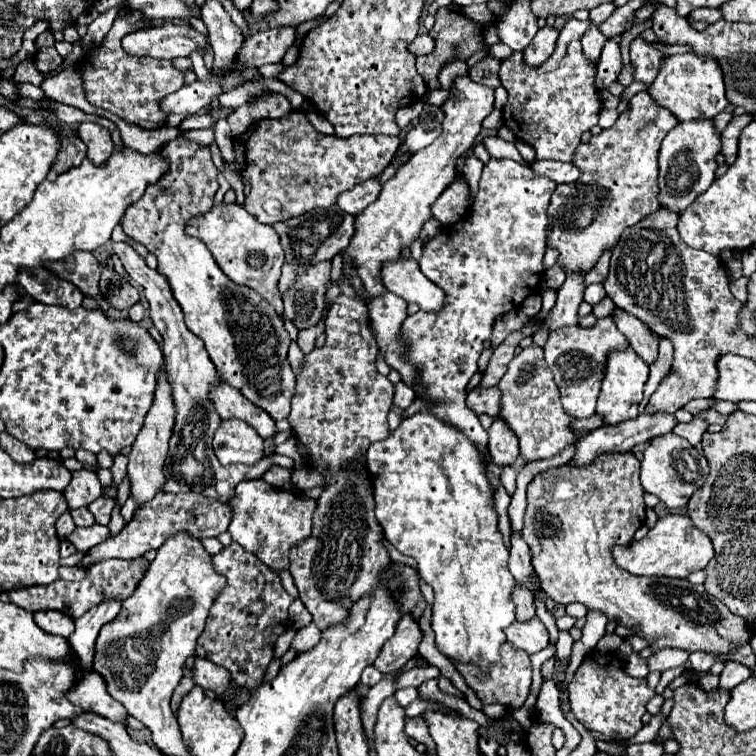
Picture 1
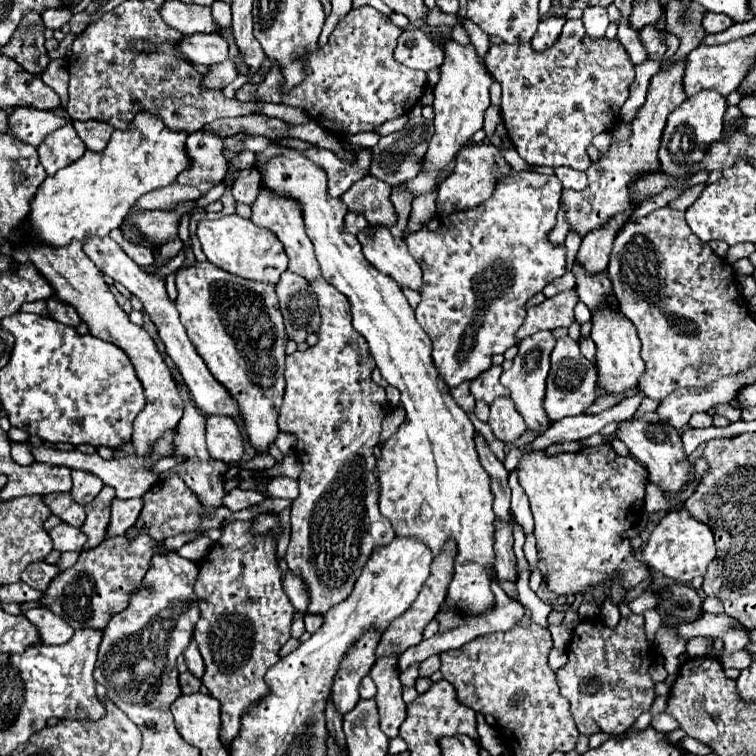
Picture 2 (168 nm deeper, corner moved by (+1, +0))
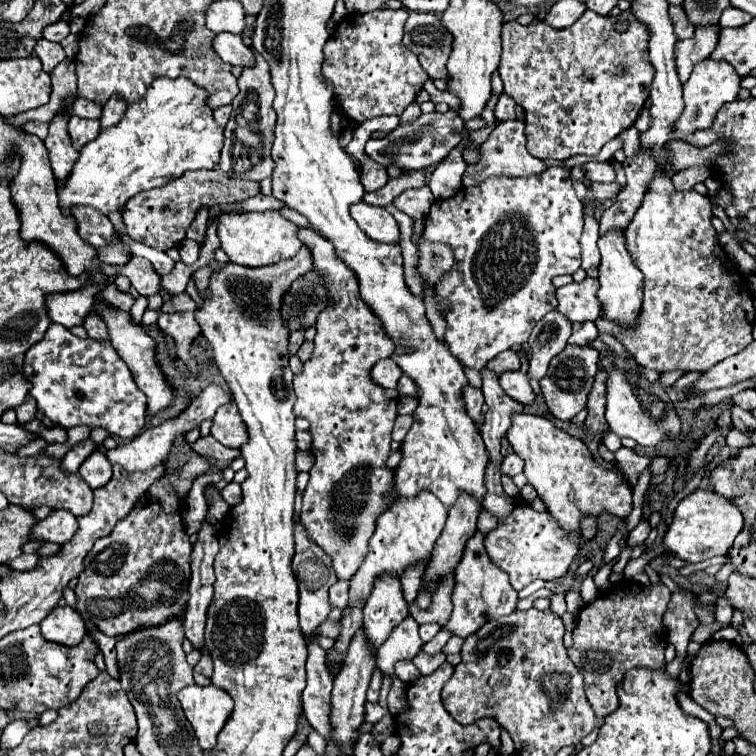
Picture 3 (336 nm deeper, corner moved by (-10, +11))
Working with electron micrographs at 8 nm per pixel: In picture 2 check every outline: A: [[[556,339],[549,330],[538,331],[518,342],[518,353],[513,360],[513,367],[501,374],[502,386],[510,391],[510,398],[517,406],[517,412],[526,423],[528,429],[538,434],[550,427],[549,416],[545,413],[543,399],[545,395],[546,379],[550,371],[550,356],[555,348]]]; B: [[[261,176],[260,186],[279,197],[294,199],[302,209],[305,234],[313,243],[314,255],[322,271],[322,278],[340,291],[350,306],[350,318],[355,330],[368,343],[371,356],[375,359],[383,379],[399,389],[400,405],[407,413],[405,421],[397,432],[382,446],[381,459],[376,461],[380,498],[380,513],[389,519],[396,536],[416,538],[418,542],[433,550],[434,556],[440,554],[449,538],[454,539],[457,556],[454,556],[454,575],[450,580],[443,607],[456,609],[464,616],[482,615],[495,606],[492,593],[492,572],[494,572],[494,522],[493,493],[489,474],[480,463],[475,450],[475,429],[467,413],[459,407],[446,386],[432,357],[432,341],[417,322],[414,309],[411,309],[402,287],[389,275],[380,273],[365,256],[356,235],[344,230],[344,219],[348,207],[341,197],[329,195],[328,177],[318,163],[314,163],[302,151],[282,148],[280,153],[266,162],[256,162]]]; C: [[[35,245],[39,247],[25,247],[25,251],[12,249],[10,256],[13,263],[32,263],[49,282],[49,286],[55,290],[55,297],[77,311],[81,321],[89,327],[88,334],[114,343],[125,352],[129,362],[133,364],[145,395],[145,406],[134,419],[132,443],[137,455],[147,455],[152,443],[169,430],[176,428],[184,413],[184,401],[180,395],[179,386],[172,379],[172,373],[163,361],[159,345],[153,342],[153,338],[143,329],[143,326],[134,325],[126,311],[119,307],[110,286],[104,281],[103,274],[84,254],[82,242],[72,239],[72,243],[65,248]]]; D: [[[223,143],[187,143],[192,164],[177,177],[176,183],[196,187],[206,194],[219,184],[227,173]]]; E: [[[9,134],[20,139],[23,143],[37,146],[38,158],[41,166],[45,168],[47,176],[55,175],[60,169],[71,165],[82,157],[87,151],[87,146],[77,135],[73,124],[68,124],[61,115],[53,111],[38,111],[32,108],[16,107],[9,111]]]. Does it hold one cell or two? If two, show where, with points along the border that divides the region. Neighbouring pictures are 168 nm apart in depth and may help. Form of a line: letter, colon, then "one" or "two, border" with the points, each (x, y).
A: one
B: one
C: one
D: one
E: two, border (67, 124), (53, 130), (38, 147)

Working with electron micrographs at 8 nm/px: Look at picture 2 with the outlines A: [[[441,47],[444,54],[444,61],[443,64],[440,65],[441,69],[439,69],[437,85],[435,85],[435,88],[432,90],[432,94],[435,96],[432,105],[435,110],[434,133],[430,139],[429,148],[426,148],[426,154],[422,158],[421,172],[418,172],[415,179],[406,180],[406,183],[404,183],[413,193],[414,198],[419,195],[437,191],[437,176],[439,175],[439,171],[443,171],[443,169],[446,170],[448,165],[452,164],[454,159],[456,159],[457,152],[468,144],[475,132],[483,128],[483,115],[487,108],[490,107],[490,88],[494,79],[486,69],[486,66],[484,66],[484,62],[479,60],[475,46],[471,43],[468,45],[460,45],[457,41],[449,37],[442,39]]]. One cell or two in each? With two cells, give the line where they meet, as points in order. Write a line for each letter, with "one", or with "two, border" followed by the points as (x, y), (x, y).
A: one

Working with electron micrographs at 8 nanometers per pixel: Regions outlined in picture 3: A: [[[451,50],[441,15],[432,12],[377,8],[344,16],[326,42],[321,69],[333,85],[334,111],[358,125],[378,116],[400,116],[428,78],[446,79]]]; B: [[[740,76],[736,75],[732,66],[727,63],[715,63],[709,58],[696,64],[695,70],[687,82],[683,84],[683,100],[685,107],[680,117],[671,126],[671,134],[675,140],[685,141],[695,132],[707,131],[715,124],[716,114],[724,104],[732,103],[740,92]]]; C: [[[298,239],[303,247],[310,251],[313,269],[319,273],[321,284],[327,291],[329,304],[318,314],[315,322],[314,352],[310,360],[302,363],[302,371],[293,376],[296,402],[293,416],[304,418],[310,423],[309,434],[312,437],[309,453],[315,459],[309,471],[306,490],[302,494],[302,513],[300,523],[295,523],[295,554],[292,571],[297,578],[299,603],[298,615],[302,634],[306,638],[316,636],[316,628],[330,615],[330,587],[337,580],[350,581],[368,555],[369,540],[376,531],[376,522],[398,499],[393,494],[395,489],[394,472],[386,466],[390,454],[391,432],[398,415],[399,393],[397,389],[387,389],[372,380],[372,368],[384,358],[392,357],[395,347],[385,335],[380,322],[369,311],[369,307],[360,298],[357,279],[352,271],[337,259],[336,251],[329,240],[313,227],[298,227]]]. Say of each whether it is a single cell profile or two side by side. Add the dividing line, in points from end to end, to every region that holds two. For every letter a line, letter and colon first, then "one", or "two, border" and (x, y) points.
A: two, border (409, 11), (402, 28), (402, 42), (415, 55), (420, 66), (430, 77)
B: one
C: two, border (301, 522), (306, 536), (329, 557), (331, 569), (337, 579)

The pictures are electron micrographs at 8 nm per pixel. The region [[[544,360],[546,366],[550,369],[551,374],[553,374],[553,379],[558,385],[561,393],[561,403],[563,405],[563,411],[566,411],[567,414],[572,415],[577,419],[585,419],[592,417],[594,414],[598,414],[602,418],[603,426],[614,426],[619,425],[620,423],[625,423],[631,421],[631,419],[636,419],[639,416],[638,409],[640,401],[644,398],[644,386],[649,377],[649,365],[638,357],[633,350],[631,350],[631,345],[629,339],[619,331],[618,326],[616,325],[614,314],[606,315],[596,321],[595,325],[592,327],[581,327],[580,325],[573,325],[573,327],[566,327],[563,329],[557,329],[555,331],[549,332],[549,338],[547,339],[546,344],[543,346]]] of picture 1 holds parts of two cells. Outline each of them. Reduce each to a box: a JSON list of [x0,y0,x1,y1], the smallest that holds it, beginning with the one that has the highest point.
[[543,314,631,419],[595,350,649,426]]

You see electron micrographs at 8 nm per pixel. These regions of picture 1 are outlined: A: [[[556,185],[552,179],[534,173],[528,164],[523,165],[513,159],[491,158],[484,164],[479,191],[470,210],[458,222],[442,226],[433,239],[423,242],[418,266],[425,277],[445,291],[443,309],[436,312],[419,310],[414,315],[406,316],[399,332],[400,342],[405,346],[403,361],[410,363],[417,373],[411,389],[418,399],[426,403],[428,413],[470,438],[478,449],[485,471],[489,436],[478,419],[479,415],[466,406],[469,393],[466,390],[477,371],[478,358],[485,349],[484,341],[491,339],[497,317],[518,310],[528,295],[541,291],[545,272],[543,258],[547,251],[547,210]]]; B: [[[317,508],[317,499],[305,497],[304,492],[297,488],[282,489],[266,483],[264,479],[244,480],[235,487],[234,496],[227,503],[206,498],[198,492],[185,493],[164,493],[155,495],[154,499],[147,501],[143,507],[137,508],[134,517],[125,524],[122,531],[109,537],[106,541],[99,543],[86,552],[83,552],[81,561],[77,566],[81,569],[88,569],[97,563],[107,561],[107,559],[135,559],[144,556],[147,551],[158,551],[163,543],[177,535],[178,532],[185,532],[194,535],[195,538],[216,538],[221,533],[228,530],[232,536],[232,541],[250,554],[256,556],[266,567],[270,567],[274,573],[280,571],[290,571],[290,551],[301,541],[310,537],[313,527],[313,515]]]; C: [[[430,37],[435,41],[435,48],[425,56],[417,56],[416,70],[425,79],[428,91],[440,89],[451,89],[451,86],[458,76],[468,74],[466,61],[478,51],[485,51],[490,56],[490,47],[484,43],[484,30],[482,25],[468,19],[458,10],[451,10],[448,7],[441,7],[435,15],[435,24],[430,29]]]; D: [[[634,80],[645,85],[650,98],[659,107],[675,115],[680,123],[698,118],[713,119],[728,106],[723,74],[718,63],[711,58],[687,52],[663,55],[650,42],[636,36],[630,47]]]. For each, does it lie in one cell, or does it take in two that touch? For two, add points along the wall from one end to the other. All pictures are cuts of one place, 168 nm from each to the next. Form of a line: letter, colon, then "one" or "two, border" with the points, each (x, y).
A: one
B: two, border (227, 503), (230, 509), (228, 529)
C: two, border (465, 61), (454, 60), (437, 75), (437, 80), (442, 88)
D: two, border (665, 56), (660, 60), (657, 74), (646, 89)

